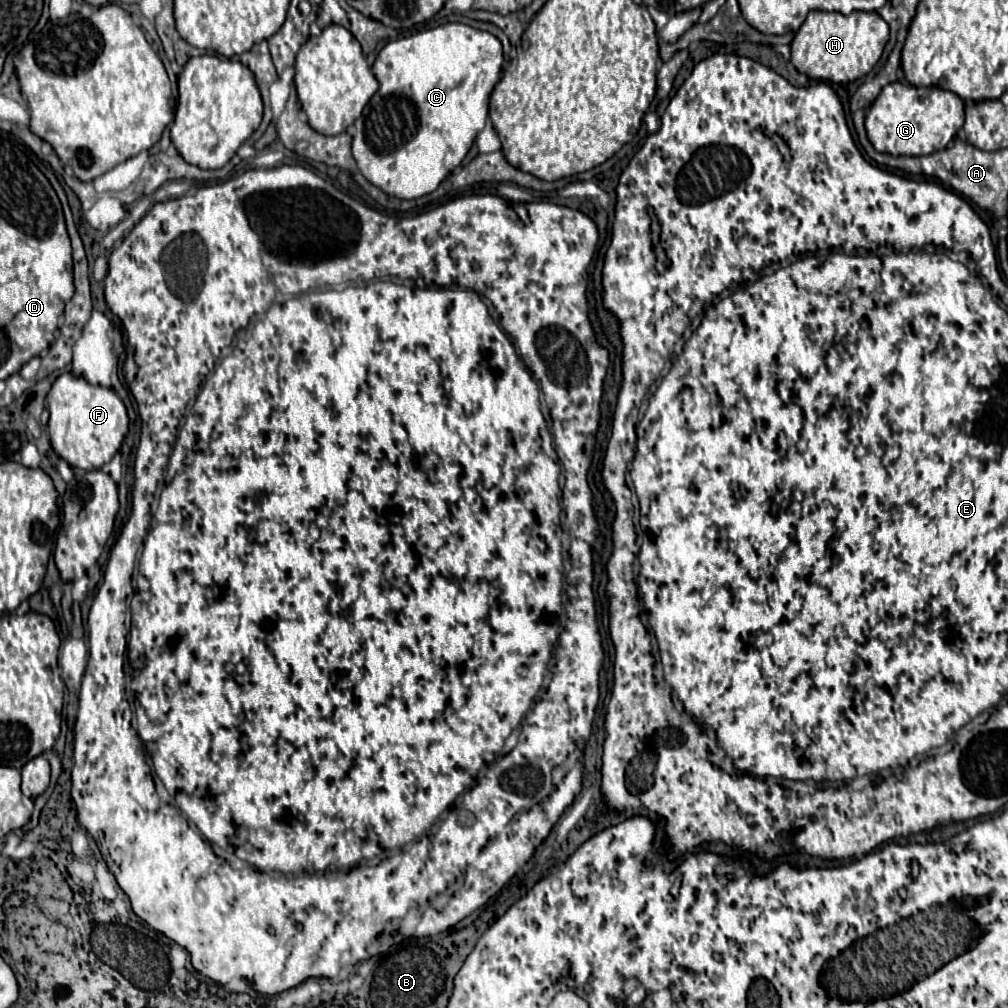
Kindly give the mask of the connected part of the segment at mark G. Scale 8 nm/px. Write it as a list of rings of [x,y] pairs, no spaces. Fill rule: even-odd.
[[[901,82],[887,84],[865,116],[869,142],[877,152],[891,156],[927,156],[943,150],[965,122],[965,105],[957,94],[943,88],[917,88]]]

